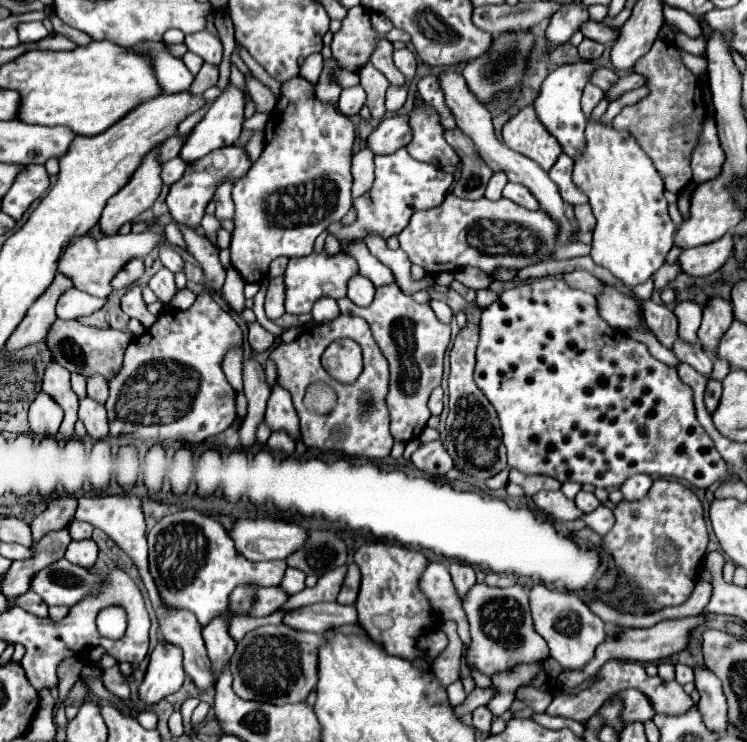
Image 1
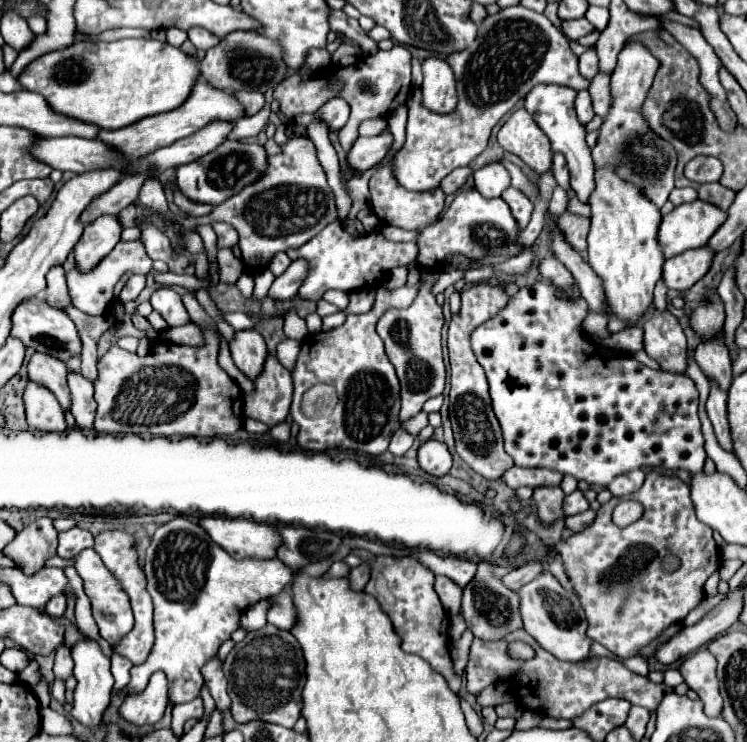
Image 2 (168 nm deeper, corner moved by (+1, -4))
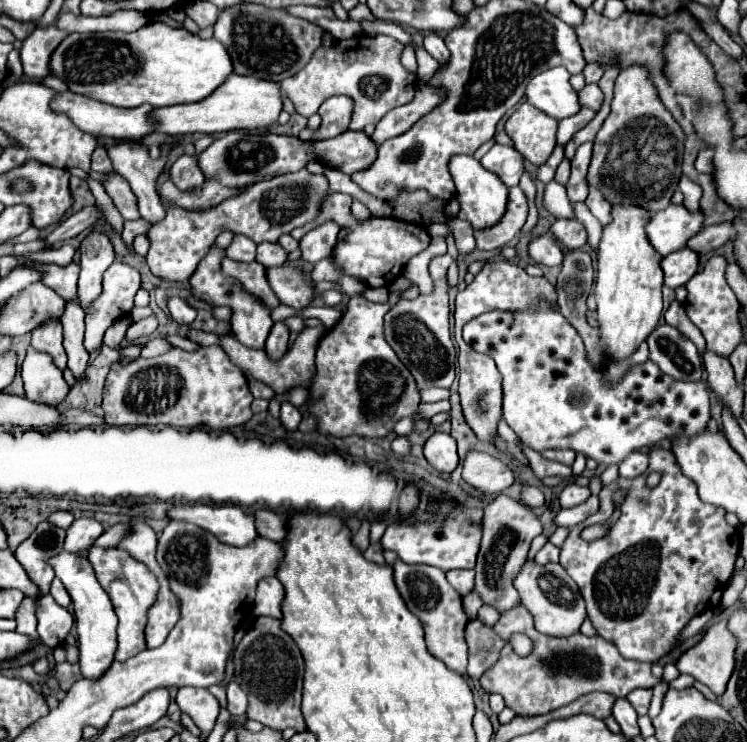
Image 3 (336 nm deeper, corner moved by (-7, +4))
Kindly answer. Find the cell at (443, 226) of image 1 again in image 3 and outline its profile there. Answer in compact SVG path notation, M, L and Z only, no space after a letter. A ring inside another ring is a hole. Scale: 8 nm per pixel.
M454 156L450 160L450 174L454 178L456 198L460 202L460 212L458 212L460 220L468 220L474 230L492 228L494 224L498 224L498 220L502 220L508 206L508 188L502 184L502 180L496 174L488 172L472 156Z

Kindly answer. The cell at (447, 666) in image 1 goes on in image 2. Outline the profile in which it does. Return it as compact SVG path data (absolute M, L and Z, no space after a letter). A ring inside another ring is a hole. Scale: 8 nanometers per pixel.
M466 630L466 632L462 634L462 638L460 638L458 642L454 642L454 644L452 644L452 648L450 648L452 662L454 662L454 670L456 670L458 674L462 674L462 672L464 672L464 664L468 662L468 650L470 650L472 640L474 640L472 630Z

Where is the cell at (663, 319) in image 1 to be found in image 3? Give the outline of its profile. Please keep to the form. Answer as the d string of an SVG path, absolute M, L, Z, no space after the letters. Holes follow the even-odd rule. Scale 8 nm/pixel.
M658 324L646 338L650 346L650 360L660 366L662 372L676 380L700 380L702 360L698 348L690 338L682 336L678 328L670 324Z

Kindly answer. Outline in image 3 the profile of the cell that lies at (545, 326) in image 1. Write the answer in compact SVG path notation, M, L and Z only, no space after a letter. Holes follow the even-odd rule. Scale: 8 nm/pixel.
M540 298L536 308L526 308L526 310L518 310L518 312L492 310L492 312L486 312L486 314L470 320L464 326L464 340L476 352L482 352L482 354L488 354L488 356L494 358L494 362L496 362L496 366L498 366L498 370L500 370L500 374L504 378L504 382L502 382L502 388L504 388L504 420L518 434L520 442L524 446L536 450L536 452L542 452L542 450L548 450L548 448L554 448L554 450L574 450L574 452L584 454L586 458L596 460L598 464L610 466L610 464L620 464L628 454L638 452L640 448L654 448L654 446L658 446L664 440L678 438L680 434L684 434L684 436L696 436L696 434L700 434L700 432L704 432L708 428L708 422L710 422L710 400L708 400L708 386L702 380L696 380L696 384L682 382L682 380L672 380L672 376L660 372L660 368L656 368L656 364L652 364L652 360L648 360L644 364L632 366L626 374L622 374L622 378L616 384L608 384L608 380L604 378L604 372L594 368L594 364L588 360L586 348L584 348L584 342L582 342L580 334L574 330L574 326L568 324L568 320L560 314L560 310L554 308L544 298Z

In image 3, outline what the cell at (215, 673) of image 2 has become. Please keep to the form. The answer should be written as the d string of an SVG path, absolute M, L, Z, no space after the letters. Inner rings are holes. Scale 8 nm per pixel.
M230 684L230 686L226 688L226 696L228 696L226 708L228 708L232 714L244 714L244 712L246 712L248 700L246 700L246 694L240 690L240 686Z

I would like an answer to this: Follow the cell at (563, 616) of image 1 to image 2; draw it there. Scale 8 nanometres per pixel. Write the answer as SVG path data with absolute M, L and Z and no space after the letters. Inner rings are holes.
M542 572L536 580L524 584L518 590L520 596L520 614L524 622L524 630L550 654L558 660L578 662L590 654L592 640L586 636L586 616L580 608L578 596L572 590L564 590L560 582L552 576L552 572Z

